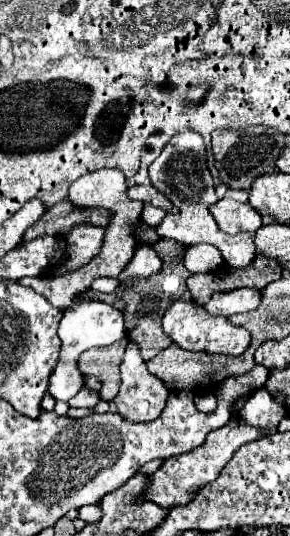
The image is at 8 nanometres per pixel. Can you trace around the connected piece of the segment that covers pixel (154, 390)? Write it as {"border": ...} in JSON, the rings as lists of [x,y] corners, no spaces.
{"border":[[[132,339],[126,345],[126,353],[120,363],[120,375],[122,375],[122,387],[120,387],[118,395],[112,399],[116,413],[120,413],[120,417],[124,417],[130,423],[144,423],[144,421],[156,419],[162,413],[170,391],[166,389],[166,385],[160,379],[156,379],[148,373],[146,361],[140,357],[140,347]]]}

